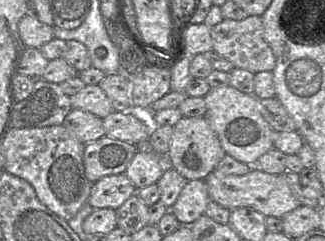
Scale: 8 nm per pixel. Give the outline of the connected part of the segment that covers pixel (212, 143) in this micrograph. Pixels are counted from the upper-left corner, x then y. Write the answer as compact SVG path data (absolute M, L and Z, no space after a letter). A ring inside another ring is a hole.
M182 117L174 126L169 150L168 165L188 180L204 180L226 155L218 137L204 117Z

